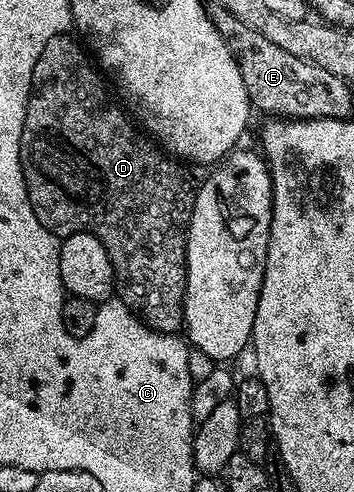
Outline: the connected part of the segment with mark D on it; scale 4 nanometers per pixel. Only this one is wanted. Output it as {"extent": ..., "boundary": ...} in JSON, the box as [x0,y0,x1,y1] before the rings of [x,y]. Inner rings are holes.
{"extent":[26,33,194,335],"boundary":[[[70,33],[48,41],[30,82],[30,99],[26,102],[30,127],[58,131],[70,147],[90,147],[94,143],[94,230],[91,233],[102,242],[112,261],[117,298],[153,331],[173,335],[184,327],[186,224],[188,209],[194,206],[190,175],[177,158],[151,142],[135,126],[131,116],[110,100],[85,50]]]}

